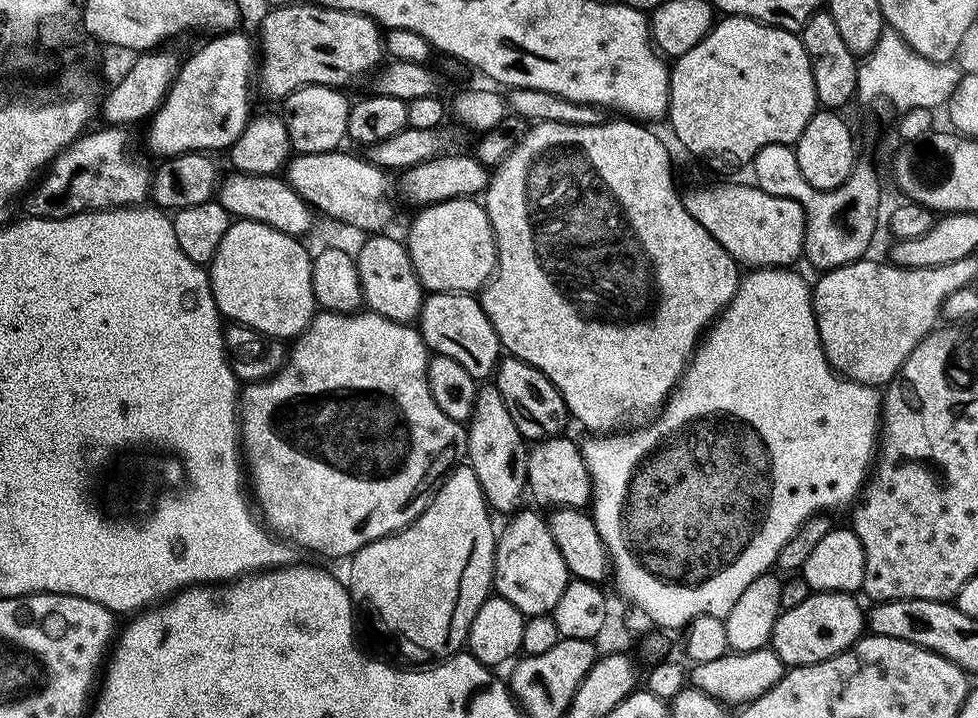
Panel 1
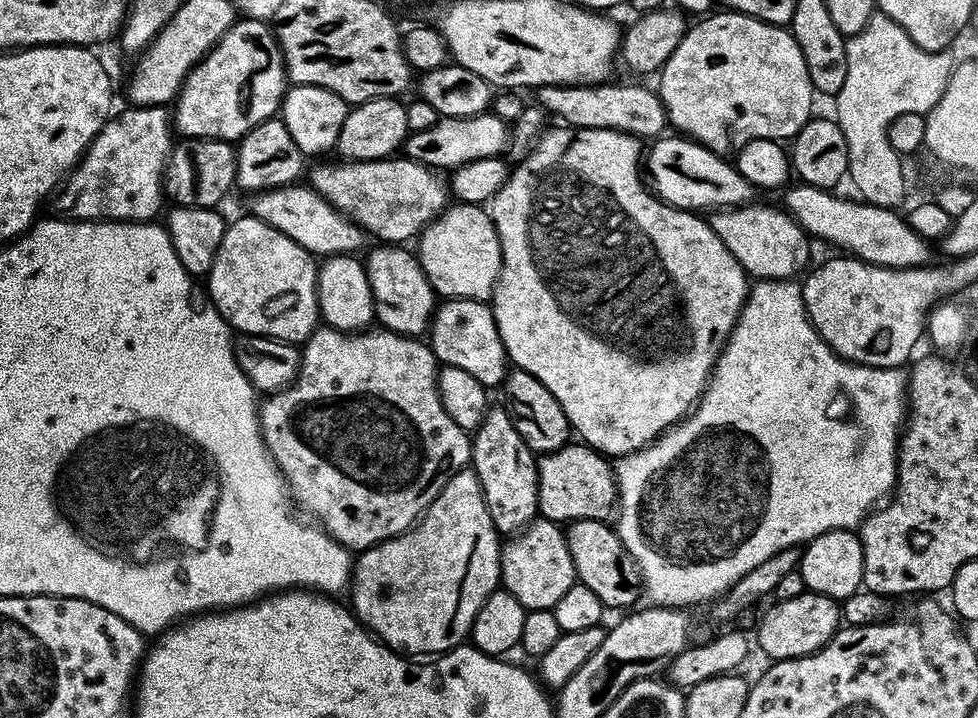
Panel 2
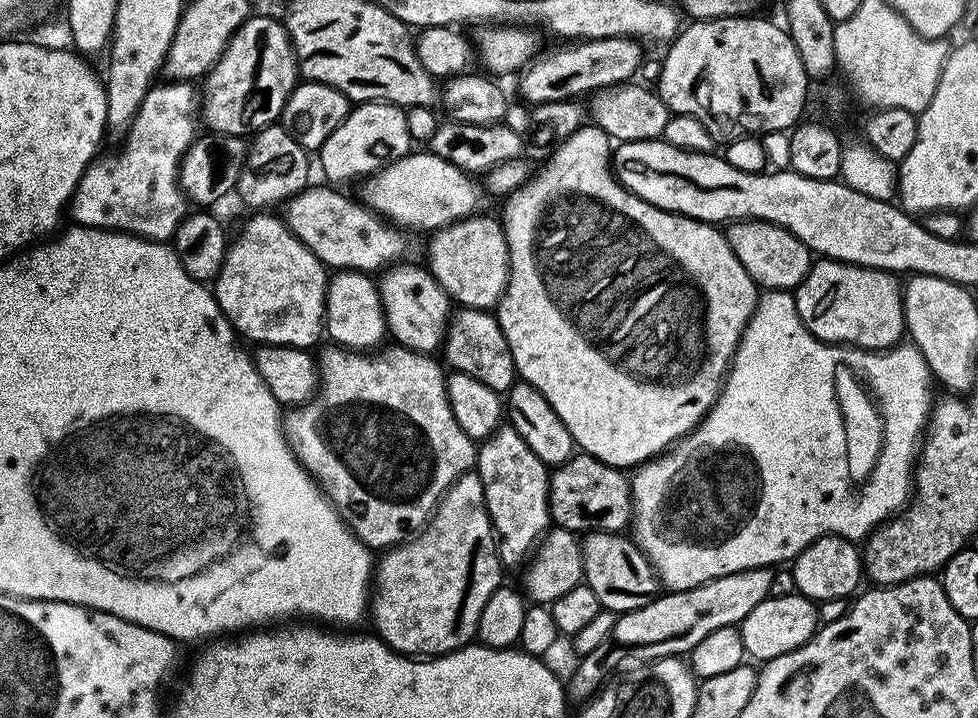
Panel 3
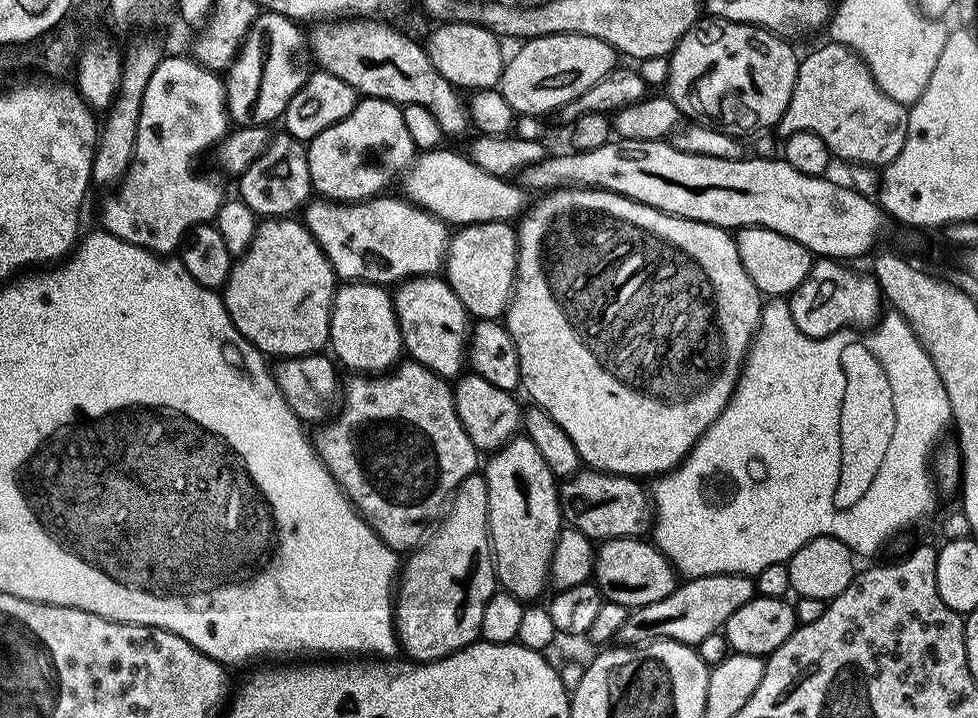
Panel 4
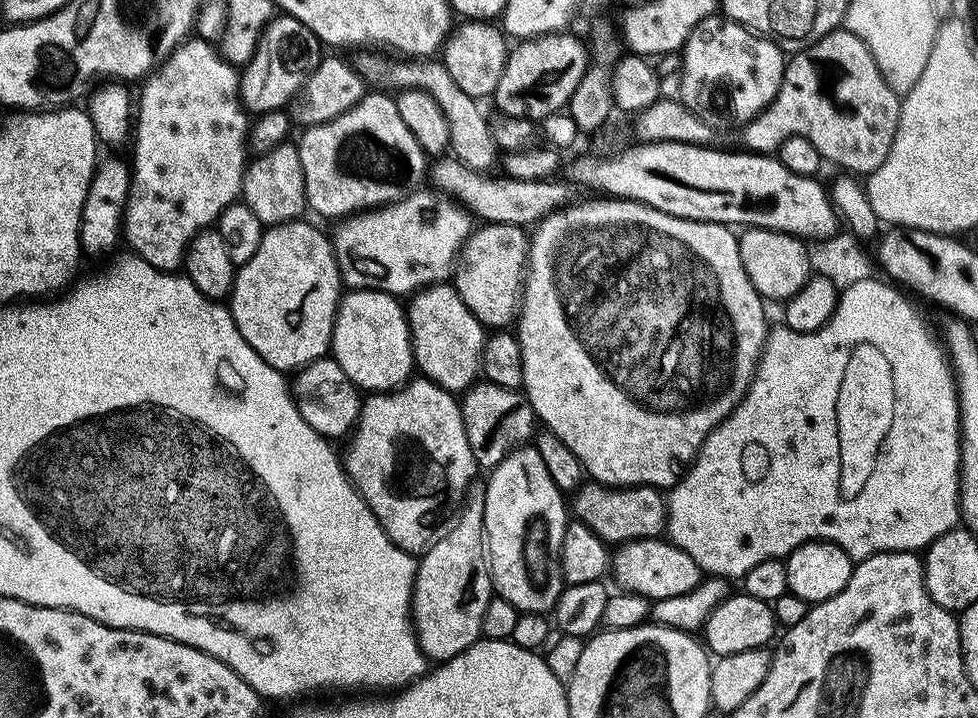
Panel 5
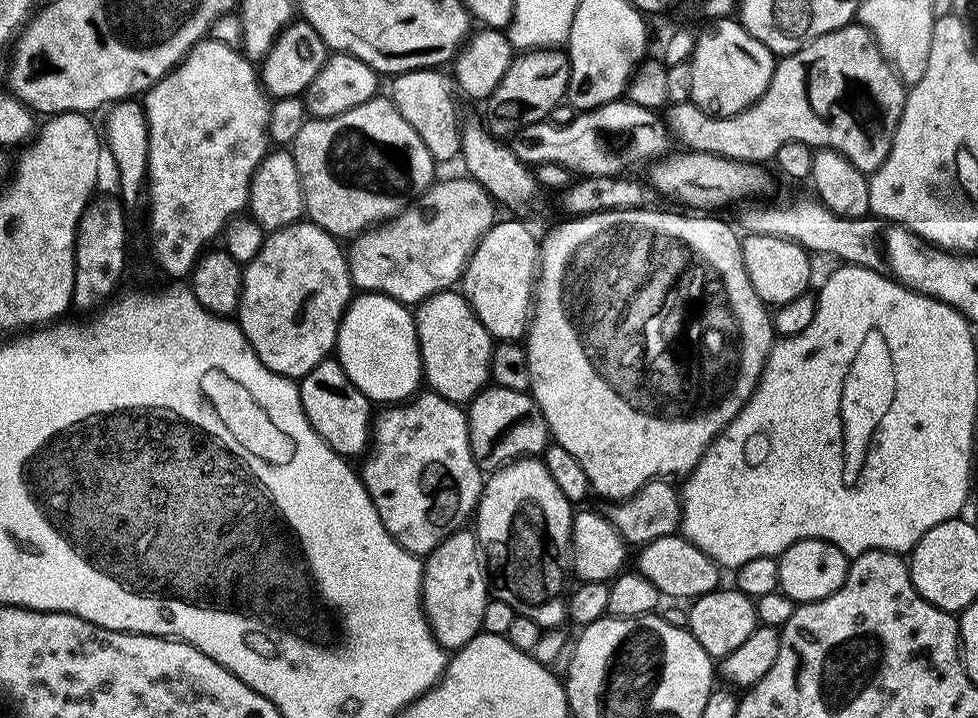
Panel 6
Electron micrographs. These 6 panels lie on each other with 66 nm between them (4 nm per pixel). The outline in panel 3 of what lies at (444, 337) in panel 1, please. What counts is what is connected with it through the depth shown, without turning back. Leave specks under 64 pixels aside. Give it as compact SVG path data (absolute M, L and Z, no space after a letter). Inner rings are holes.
M473 308L457 311L448 325L448 339L442 352L448 355L449 369L478 378L478 382L490 386L490 390L507 394L518 383L514 354L510 354L506 334L502 334L500 321L491 311L479 312Z

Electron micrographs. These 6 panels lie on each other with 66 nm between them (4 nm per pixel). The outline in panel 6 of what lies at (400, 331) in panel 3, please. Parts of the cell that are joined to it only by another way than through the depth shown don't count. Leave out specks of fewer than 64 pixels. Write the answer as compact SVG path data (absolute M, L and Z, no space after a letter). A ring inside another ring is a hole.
M456 290L434 294L414 315L427 387L451 404L471 404L492 380L492 335L474 314L467 296Z

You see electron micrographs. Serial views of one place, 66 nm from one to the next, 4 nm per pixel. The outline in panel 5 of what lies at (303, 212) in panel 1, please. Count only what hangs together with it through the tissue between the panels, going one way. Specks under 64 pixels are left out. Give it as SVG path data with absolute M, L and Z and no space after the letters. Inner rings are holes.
M417 190L397 204L387 204L384 208L373 208L370 212L349 216L335 225L336 233L330 236L332 249L336 251L336 261L340 264L340 279L349 289L385 292L397 298L408 298L423 288L447 284L453 279L464 245L472 237L474 220L464 205L435 191L424 191Z

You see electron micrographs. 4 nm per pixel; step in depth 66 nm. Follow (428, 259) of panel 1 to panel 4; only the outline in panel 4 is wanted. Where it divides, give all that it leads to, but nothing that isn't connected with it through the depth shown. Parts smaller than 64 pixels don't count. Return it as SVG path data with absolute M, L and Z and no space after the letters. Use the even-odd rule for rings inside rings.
M469 224L461 227L460 232L451 237L446 261L446 279L454 294L462 298L462 306L466 306L469 317L477 321L499 321L507 313L512 303L512 293L516 290L516 271L520 261L520 238L517 229L507 224Z

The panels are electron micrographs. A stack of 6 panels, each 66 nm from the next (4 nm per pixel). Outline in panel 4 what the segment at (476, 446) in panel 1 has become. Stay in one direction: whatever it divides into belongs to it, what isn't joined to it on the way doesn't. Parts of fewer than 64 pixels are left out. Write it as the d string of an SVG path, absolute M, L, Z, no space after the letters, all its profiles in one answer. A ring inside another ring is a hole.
M526 438L511 440L502 451L491 457L486 471L488 491L488 530L492 533L492 554L495 557L496 577L505 593L521 602L536 602L544 591L549 591L552 575L552 559L565 527L560 512L560 490L556 475L546 466L538 446Z

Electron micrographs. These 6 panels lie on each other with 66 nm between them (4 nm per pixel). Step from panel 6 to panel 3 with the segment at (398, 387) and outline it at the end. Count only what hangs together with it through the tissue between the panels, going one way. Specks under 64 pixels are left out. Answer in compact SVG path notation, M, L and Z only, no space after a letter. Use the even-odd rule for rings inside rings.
M336 272L329 279L326 336L327 339L332 339L329 341L333 345L365 354L379 349L385 343L383 340L388 336L388 323L380 289L371 275L362 272Z

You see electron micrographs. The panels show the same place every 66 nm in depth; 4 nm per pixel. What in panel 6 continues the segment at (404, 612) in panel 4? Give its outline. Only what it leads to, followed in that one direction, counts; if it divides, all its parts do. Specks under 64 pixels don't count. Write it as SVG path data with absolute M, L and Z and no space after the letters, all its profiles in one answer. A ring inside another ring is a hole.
M470 530L456 532L432 552L424 564L424 610L436 641L446 650L464 648L475 636L484 632L483 620L478 614L485 614L490 601L490 584L485 571L478 578L480 582L474 582L476 566L484 564L479 540Z

